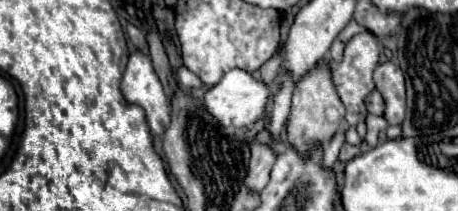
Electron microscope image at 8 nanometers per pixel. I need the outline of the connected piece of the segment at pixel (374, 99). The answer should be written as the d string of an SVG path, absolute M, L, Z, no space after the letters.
M377 91L369 93L369 97L365 99L365 105L367 105L367 111L373 115L383 115L383 111L385 111L385 101L383 101L381 93L377 93Z

